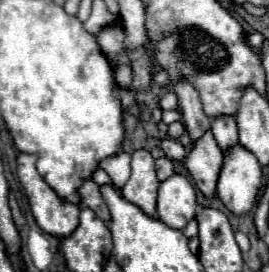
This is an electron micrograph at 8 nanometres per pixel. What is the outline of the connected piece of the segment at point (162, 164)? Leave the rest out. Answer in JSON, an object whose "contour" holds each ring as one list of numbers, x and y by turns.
{"contour":[[157,158,155,160,155,168,157,168,157,178,163,182,163,180,167,180,171,174,173,174,173,160,169,160,169,158]]}

